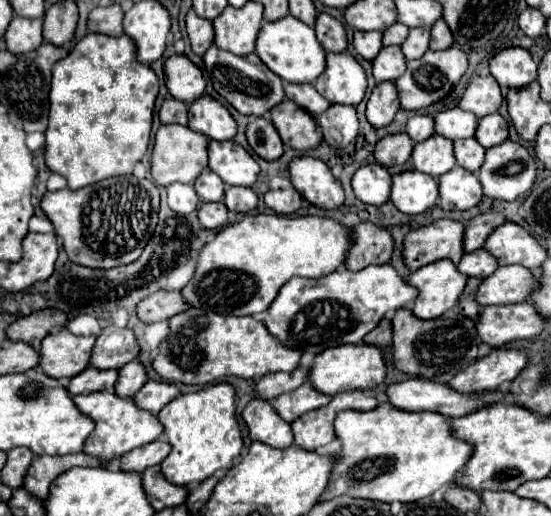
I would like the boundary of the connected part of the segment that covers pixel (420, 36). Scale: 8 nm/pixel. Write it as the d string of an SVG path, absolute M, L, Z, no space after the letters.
M412 28L406 42L402 44L406 60L420 58L428 50L428 40L430 40L430 28Z

